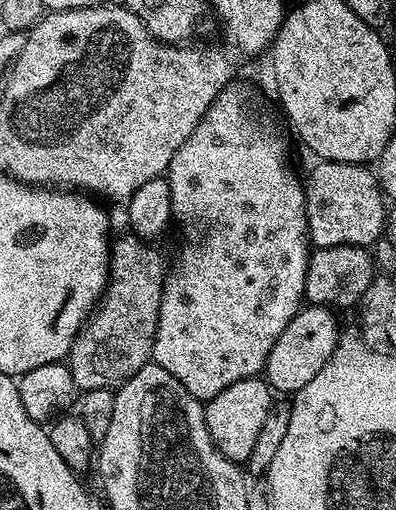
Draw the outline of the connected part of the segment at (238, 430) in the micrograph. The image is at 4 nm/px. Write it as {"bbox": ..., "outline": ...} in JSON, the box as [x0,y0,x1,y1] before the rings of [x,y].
{"bbox":[204,377,274,464],"outline":[[[261,377],[235,381],[235,385],[227,385],[223,393],[208,400],[204,404],[205,424],[219,453],[223,453],[223,457],[227,457],[232,463],[244,464],[251,457],[251,449],[255,449],[255,441],[259,441],[263,421],[267,421],[267,413],[274,402],[274,392]]]}

